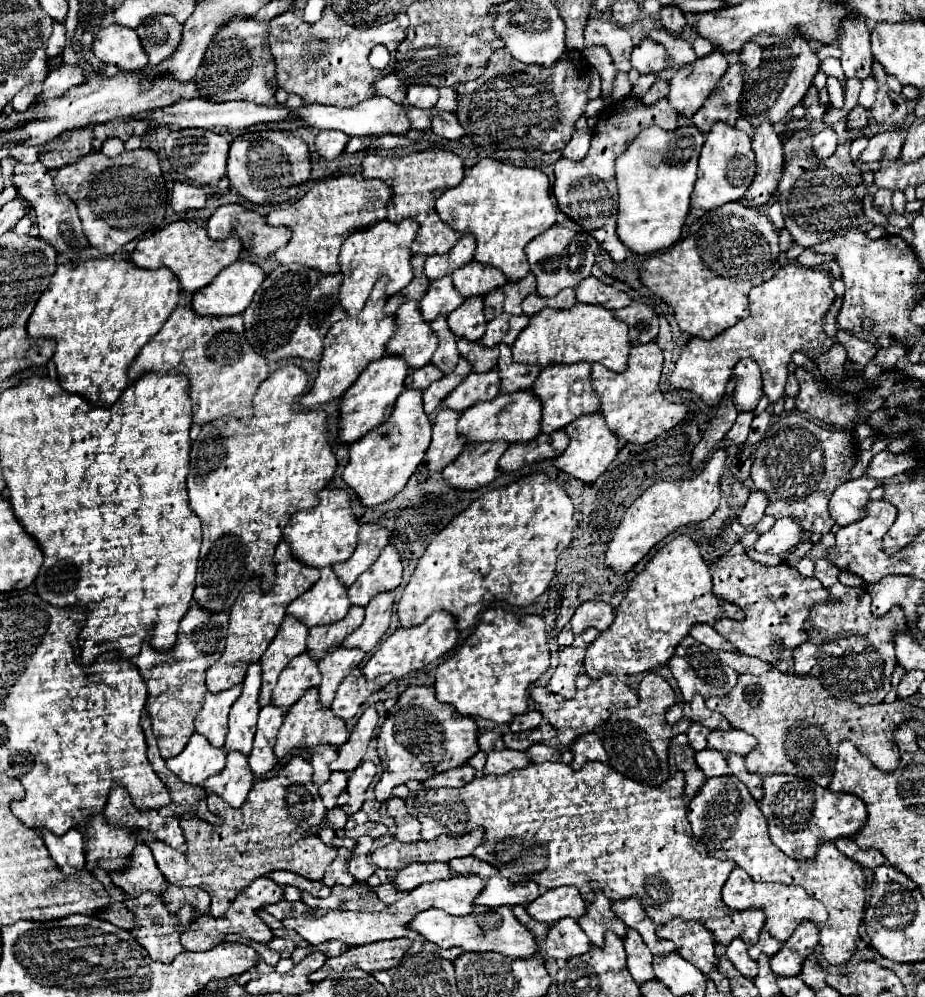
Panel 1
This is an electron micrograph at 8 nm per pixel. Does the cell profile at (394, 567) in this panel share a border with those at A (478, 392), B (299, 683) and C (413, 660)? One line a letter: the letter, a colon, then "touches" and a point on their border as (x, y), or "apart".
A: apart
B: apart
C: apart

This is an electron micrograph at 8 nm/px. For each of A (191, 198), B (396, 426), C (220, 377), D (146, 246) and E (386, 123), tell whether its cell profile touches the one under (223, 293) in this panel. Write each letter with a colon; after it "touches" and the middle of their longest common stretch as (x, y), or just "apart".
A: apart
B: apart
C: touches (213, 316)
D: touches (215, 276)
E: apart

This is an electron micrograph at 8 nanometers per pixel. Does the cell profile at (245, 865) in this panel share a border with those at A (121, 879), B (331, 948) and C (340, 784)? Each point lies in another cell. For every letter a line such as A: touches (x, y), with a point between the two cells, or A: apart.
A: touches (155, 860)
B: apart
C: touches (321, 798)

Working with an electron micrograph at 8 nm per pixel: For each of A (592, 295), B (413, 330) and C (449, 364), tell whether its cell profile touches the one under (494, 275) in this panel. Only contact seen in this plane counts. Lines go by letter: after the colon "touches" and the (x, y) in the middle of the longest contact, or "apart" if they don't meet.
A: apart
B: apart
C: apart

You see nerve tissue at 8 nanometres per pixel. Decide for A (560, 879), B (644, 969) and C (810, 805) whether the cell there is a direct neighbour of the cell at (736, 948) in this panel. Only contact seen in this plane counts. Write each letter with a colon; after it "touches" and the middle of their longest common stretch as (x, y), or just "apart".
A: touches (738, 938)
B: apart
C: apart

